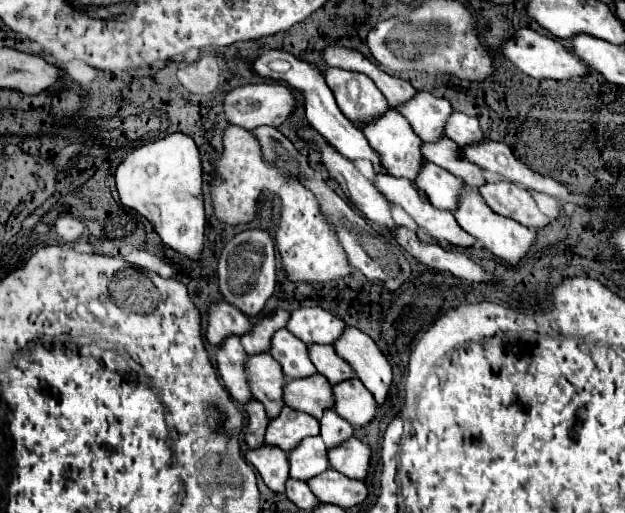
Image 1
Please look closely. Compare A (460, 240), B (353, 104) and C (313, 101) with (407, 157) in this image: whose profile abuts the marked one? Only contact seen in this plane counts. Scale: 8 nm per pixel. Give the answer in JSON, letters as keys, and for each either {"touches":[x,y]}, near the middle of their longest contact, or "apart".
{"A":{"touches":[402,177]},"B":{"touches":[376,121]},"C":{"touches":[375,151]}}

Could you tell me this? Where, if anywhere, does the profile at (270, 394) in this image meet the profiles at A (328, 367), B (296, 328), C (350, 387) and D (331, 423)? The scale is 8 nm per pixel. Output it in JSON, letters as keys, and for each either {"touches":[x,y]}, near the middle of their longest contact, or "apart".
{"A":"apart","B":"apart","C":"apart","D":"apart"}

